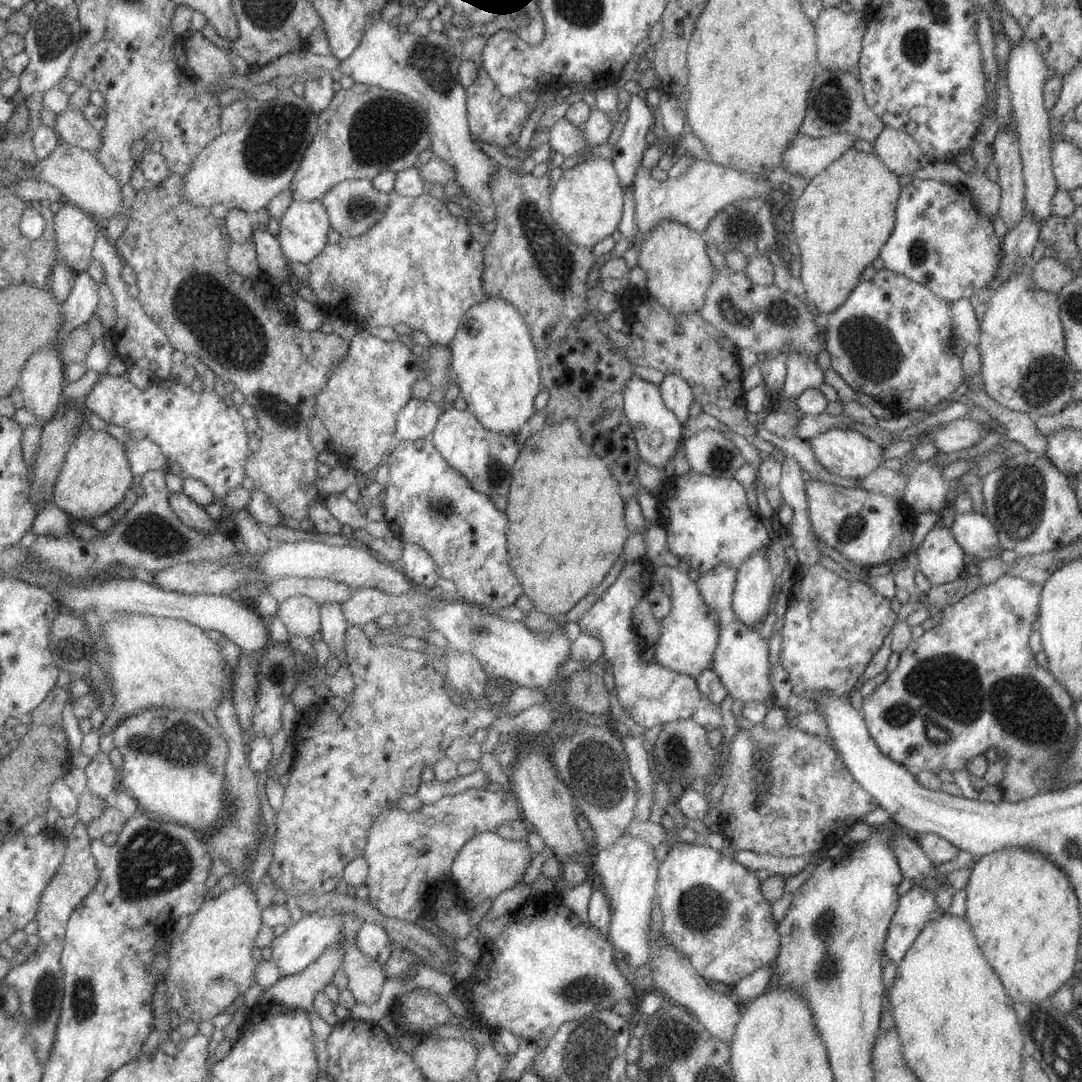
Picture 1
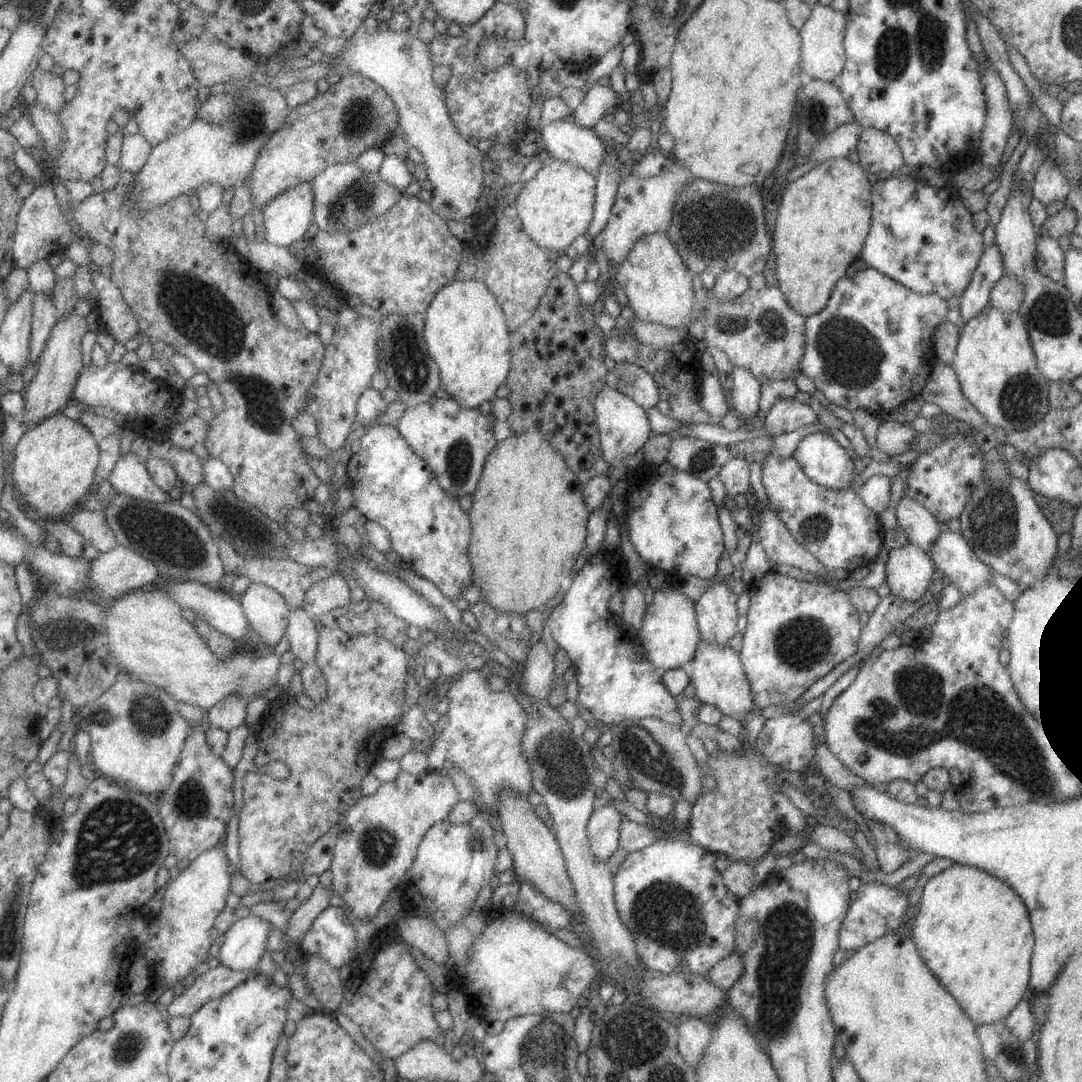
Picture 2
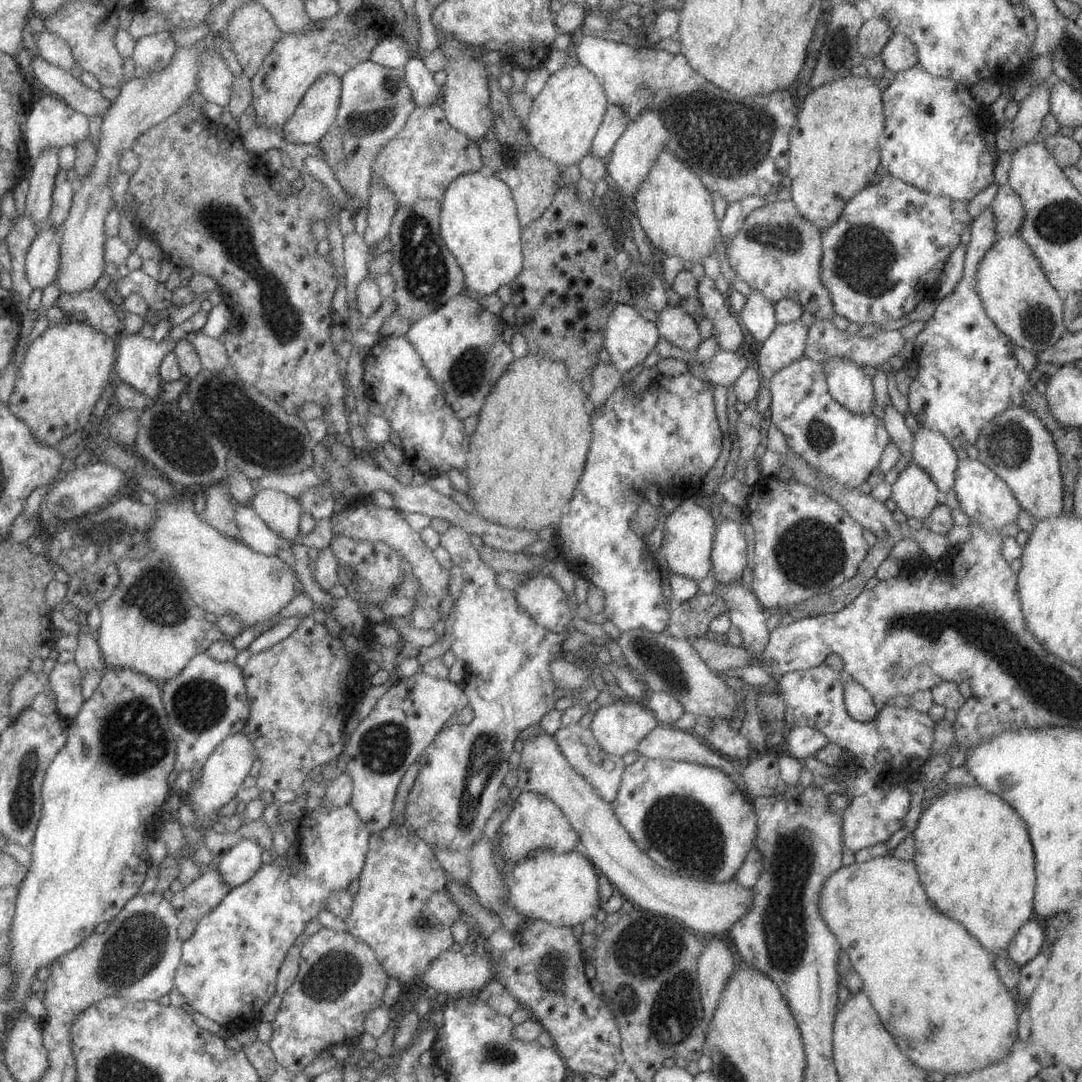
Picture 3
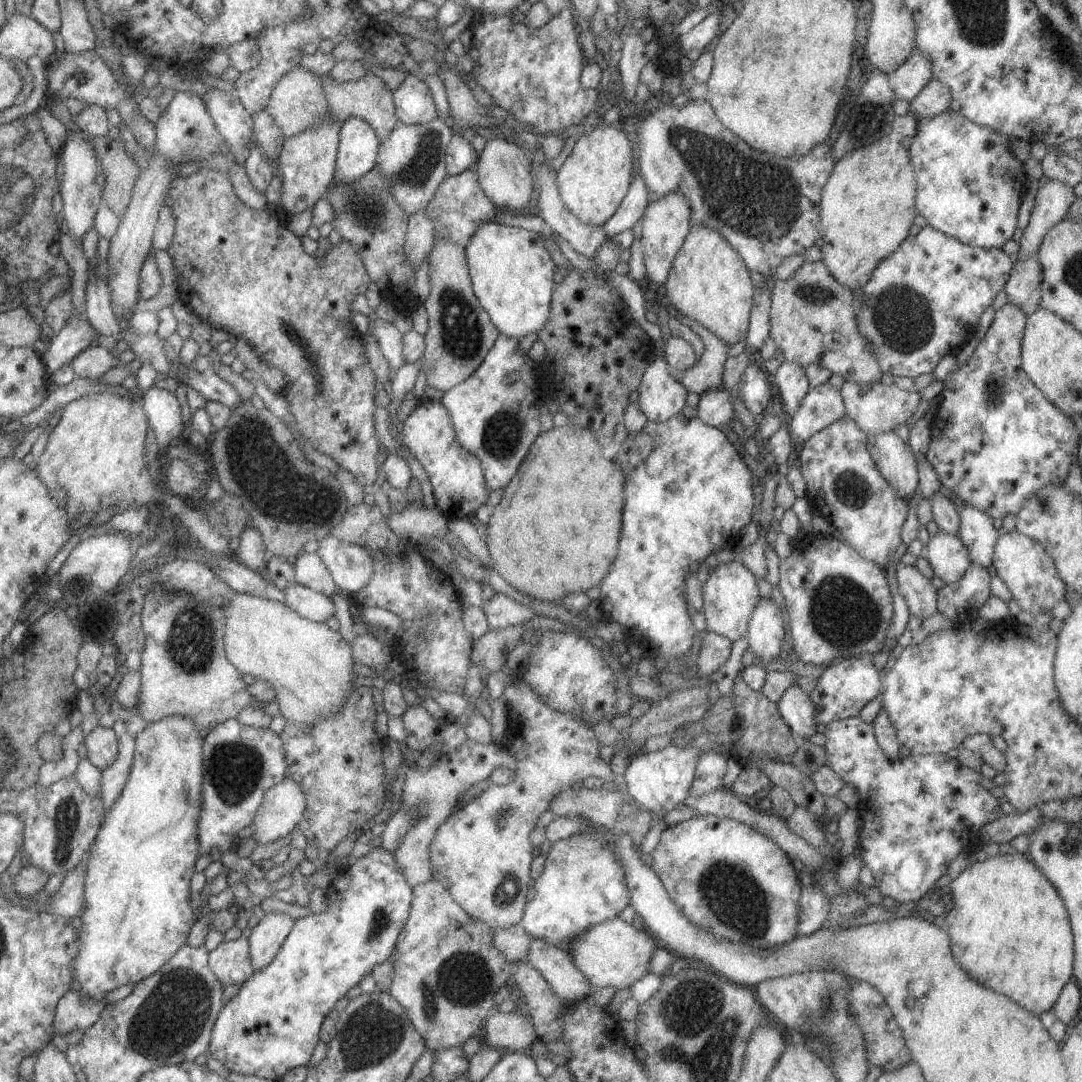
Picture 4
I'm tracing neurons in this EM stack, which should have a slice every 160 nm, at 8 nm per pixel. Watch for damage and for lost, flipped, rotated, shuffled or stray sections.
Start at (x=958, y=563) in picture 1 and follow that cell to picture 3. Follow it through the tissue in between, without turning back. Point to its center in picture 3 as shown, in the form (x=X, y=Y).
(x=914, y=493)

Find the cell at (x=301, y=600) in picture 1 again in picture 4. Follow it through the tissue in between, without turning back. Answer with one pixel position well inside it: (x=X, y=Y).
(x=309, y=571)

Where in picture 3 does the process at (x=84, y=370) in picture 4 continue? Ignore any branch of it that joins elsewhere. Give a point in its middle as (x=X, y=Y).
(x=100, y=313)

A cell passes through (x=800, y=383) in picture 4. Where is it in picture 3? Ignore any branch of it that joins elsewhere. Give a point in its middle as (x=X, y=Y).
(x=758, y=317)

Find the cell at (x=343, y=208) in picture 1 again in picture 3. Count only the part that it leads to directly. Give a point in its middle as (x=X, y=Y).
(x=375, y=103)

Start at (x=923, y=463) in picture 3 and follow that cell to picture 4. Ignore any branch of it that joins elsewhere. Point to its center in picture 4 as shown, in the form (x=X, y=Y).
(x=975, y=529)

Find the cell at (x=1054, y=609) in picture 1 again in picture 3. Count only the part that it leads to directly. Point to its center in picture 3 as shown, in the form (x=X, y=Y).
(x=1070, y=575)

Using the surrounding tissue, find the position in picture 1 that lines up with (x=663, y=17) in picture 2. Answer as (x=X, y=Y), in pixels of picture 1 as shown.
(x=682, y=21)

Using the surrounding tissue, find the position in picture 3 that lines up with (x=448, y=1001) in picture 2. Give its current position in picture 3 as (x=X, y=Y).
(x=452, y=906)

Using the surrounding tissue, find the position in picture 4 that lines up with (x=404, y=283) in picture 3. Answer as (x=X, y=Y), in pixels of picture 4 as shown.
(x=435, y=342)

